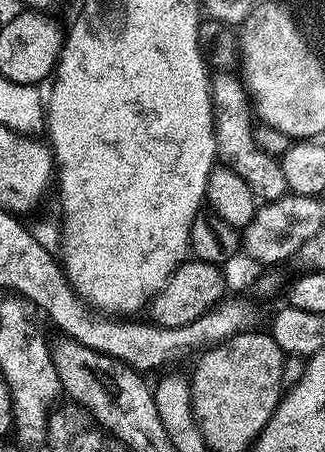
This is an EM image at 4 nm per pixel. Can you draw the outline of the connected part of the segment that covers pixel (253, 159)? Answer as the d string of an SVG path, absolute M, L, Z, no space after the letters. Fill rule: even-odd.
M219 70L210 77L211 106L215 116L215 154L222 167L233 170L233 174L241 174L241 178L253 190L256 201L266 202L288 195L285 176L281 174L281 166L276 157L265 154L255 141L253 121L253 105L238 75L230 76L227 70Z

